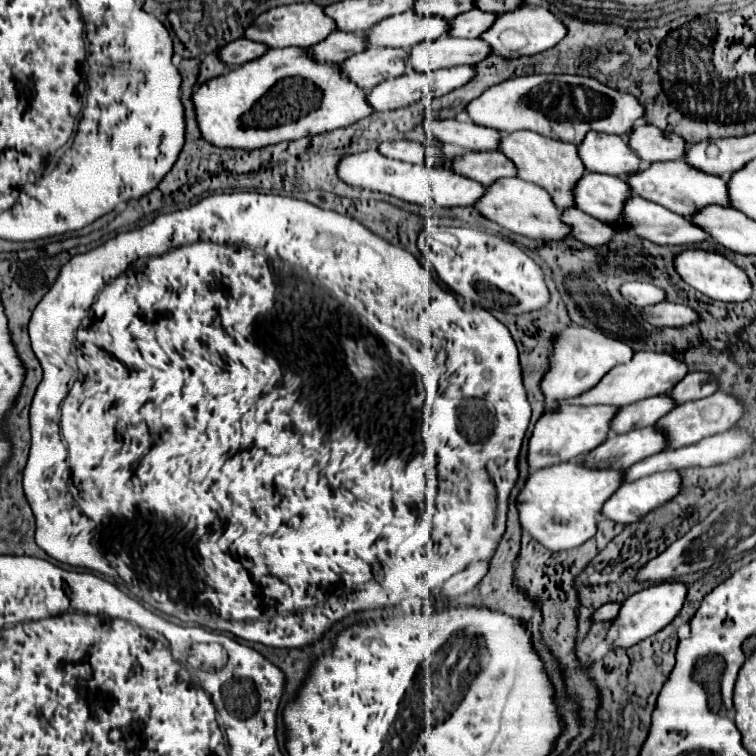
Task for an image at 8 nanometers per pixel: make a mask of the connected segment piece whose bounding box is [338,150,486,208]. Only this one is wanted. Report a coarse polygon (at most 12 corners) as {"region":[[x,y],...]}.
{"region":[[376,150],[346,156],[338,176],[428,208],[474,206],[484,186],[448,168]]}

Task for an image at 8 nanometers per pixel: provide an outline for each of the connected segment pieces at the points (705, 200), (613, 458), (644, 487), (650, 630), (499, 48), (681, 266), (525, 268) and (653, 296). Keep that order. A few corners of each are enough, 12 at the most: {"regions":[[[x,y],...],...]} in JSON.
{"regions":[[[686,160],[656,162],[626,178],[632,194],[684,218],[730,208],[728,178]],[[658,426],[610,436],[588,468],[630,468],[664,452]],[[658,472],[618,488],[604,504],[632,524],[682,492],[680,472]],[[666,580],[626,598],[616,646],[660,632],[684,606],[688,584]],[[524,4],[480,38],[504,58],[556,46],[568,28]],[[684,250],[674,266],[712,300],[746,302],[752,282],[720,254]],[[454,228],[422,230],[438,278],[490,312],[548,304],[542,268],[514,242]],[[630,282],[622,296],[638,308],[666,300],[666,292],[654,284]]]}

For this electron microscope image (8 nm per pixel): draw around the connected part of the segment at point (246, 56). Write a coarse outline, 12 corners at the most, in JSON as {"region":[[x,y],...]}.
{"region":[[240,38],[220,50],[228,66],[260,58],[266,44]]}

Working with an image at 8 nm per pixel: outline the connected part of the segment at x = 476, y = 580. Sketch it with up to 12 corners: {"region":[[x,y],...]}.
{"region":[[490,560],[472,562],[454,574],[442,588],[448,598],[470,592]]}

